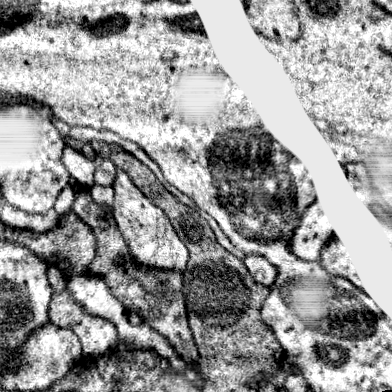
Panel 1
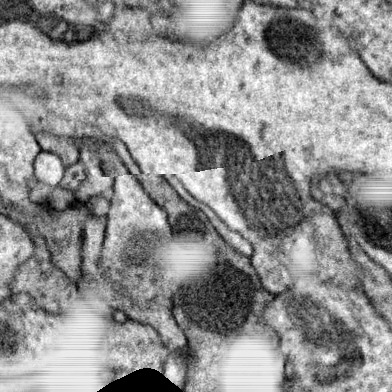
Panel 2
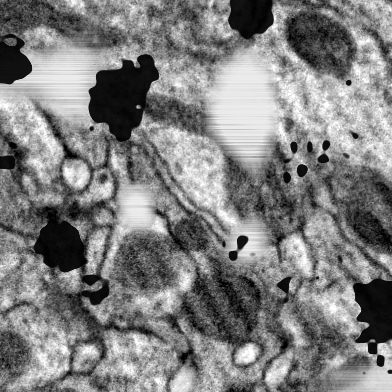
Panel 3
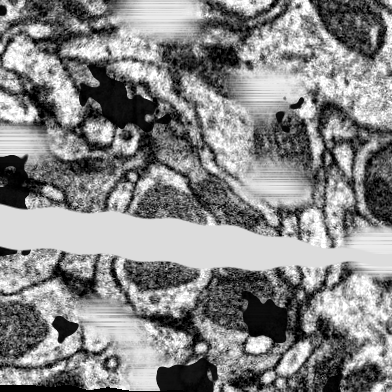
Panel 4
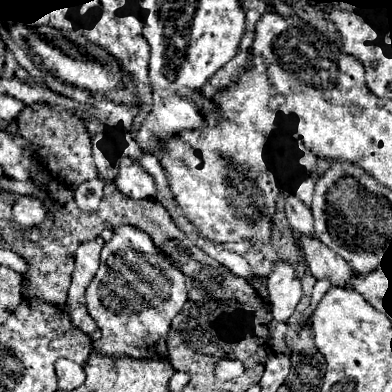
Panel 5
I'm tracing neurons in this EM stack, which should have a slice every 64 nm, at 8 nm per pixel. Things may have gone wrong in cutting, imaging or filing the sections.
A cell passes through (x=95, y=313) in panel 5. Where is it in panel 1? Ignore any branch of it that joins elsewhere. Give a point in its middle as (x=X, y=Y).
(x=148, y=229)

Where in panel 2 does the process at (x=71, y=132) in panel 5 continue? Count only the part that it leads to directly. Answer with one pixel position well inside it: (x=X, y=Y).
(x=64, y=147)

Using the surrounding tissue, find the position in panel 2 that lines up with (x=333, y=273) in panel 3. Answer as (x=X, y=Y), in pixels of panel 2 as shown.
(x=331, y=268)

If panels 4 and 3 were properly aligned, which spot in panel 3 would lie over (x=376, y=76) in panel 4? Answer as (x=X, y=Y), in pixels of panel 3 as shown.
(x=348, y=97)

